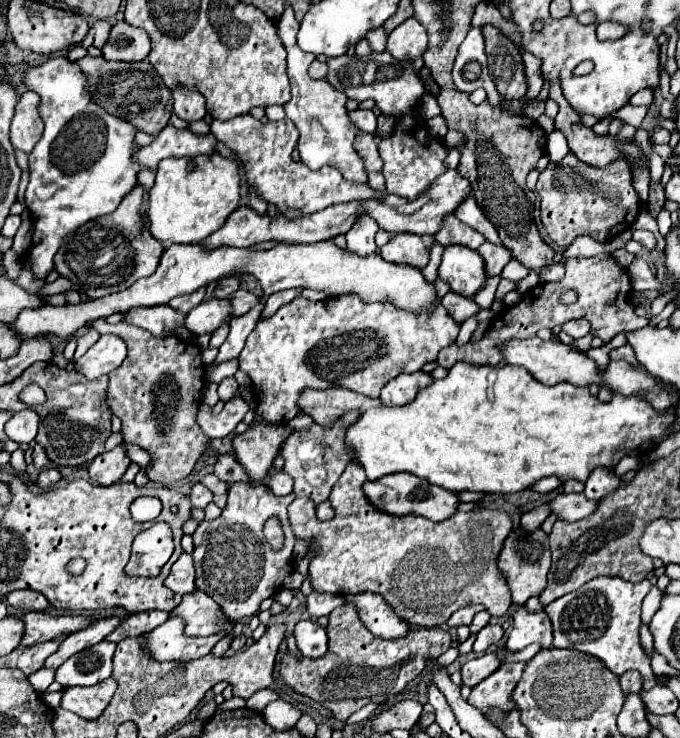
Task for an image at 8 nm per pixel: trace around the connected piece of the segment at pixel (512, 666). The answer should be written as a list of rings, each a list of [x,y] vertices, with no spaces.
[[[507,662],[497,672],[479,682],[471,692],[471,706],[479,708],[487,716],[489,708],[499,708],[501,712],[511,712],[515,708],[513,690],[521,680],[527,662]]]

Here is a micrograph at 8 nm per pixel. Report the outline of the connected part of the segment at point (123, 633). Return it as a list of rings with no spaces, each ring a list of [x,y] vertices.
[[[147,610],[147,612],[139,612],[139,614],[129,614],[125,618],[125,622],[115,632],[111,632],[105,640],[119,642],[129,636],[141,636],[141,634],[161,626],[167,620],[169,620],[169,614],[161,612],[161,610]]]

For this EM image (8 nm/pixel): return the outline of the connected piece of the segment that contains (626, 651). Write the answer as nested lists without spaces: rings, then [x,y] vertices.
[[[601,576],[579,590],[565,594],[563,598],[551,602],[545,612],[553,622],[553,646],[555,648],[573,648],[585,654],[591,654],[617,676],[627,670],[639,670],[643,676],[643,690],[651,688],[655,674],[649,664],[649,656],[639,644],[639,626],[641,626],[641,602],[651,590],[649,580],[627,582],[617,576]]]

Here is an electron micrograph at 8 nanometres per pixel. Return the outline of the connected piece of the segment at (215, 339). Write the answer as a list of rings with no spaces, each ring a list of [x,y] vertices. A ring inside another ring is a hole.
[[[226,322],[222,324],[215,332],[211,334],[209,341],[210,348],[219,348],[221,344],[225,341],[229,332],[229,323]]]

